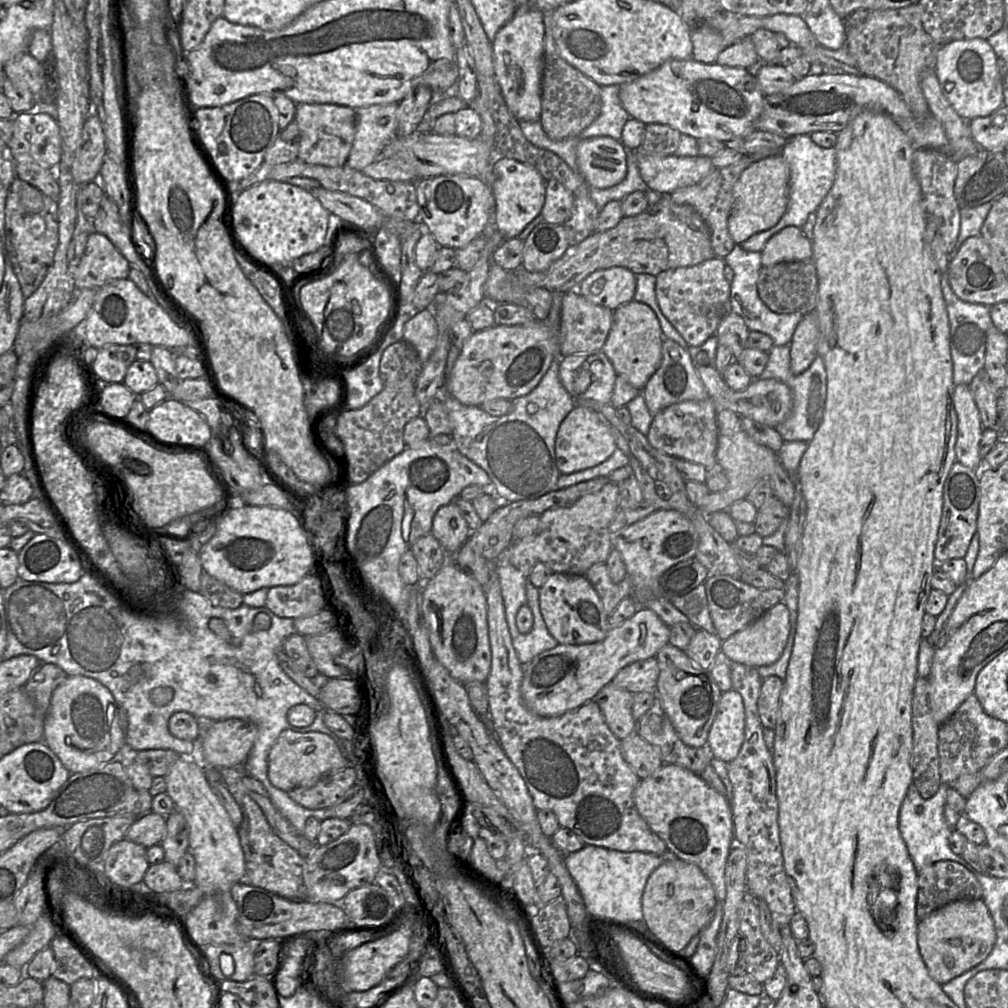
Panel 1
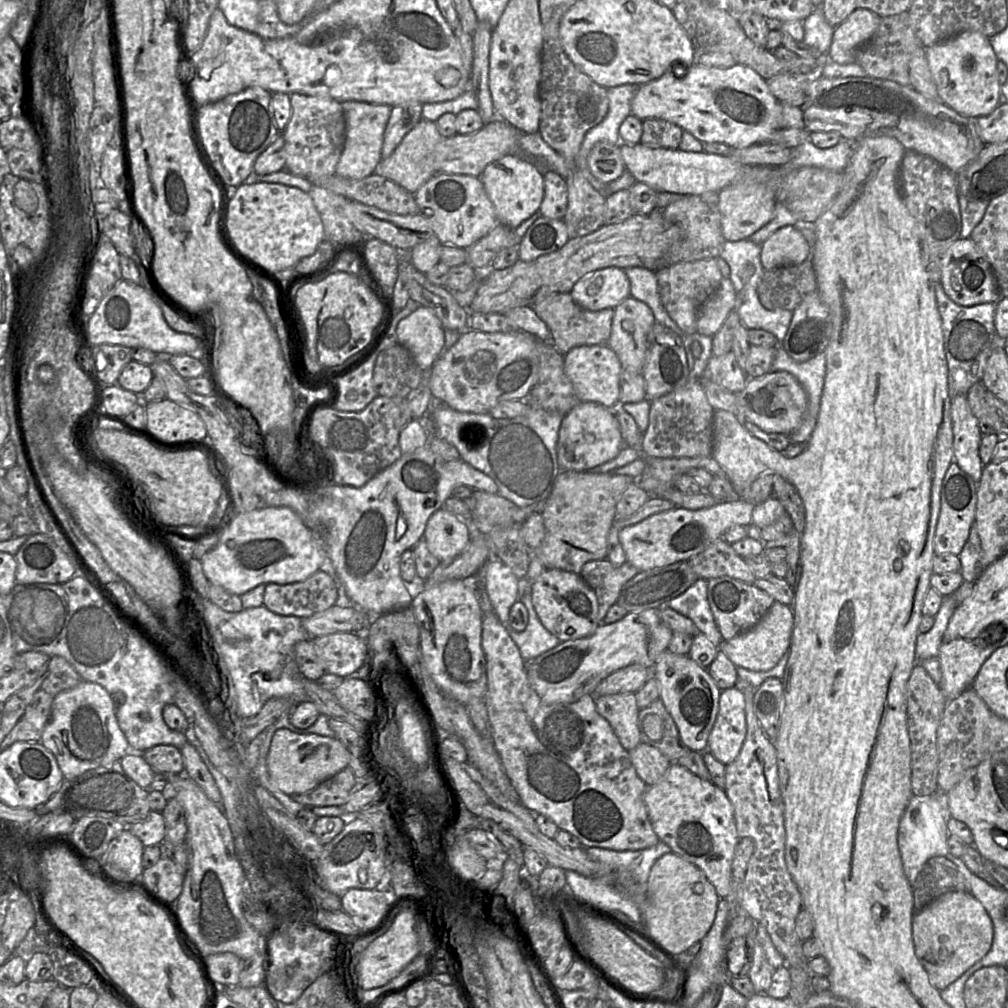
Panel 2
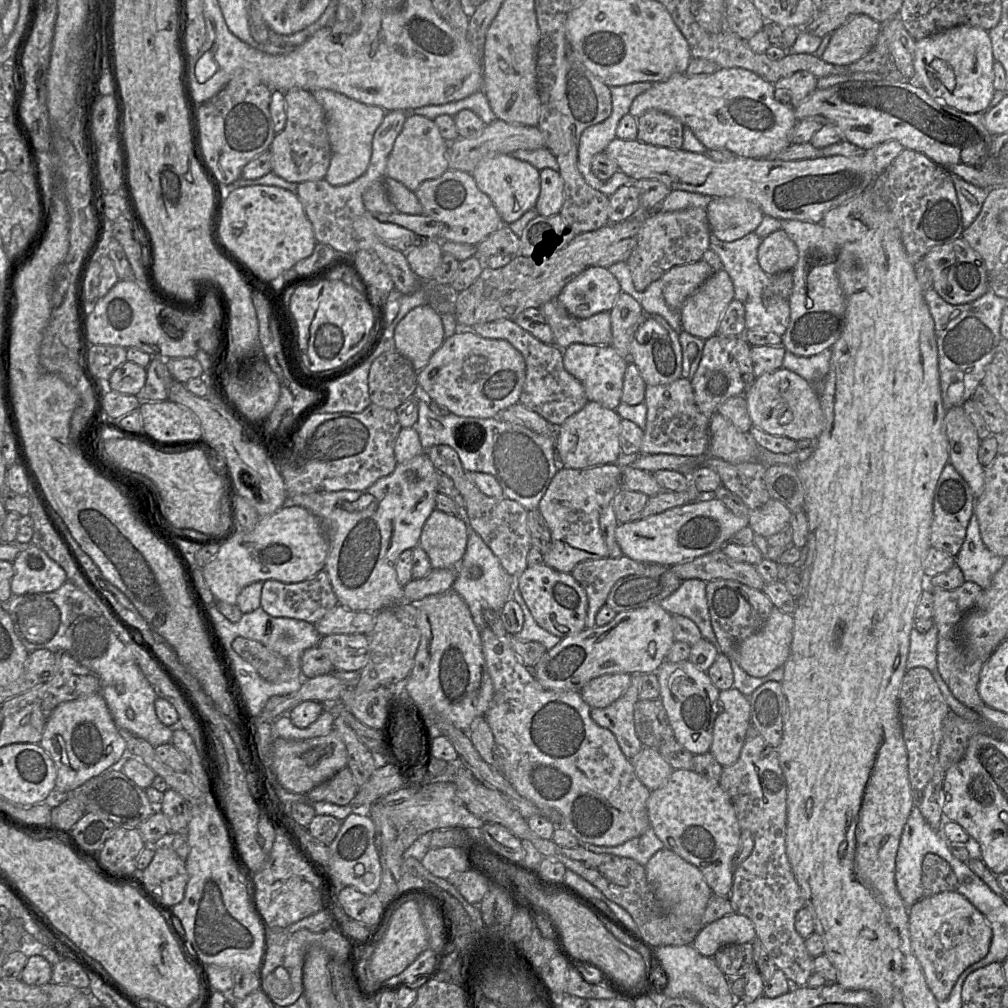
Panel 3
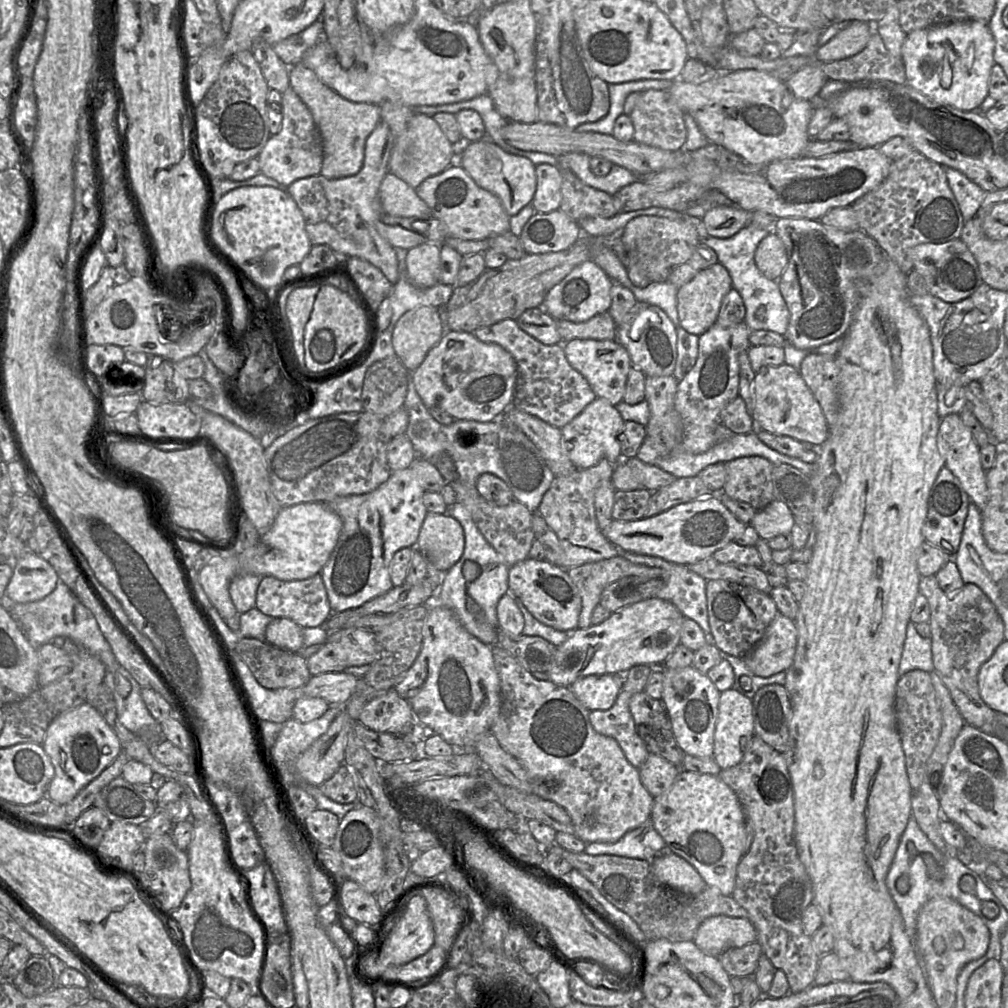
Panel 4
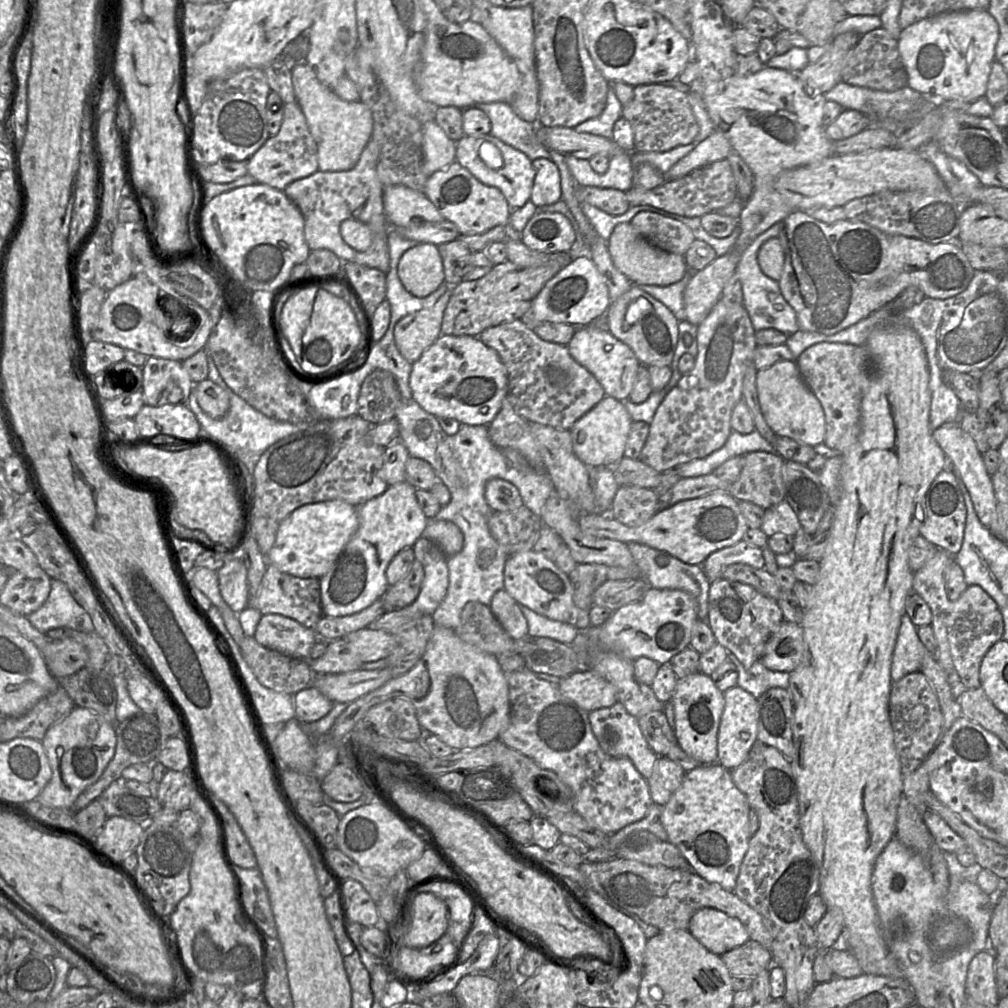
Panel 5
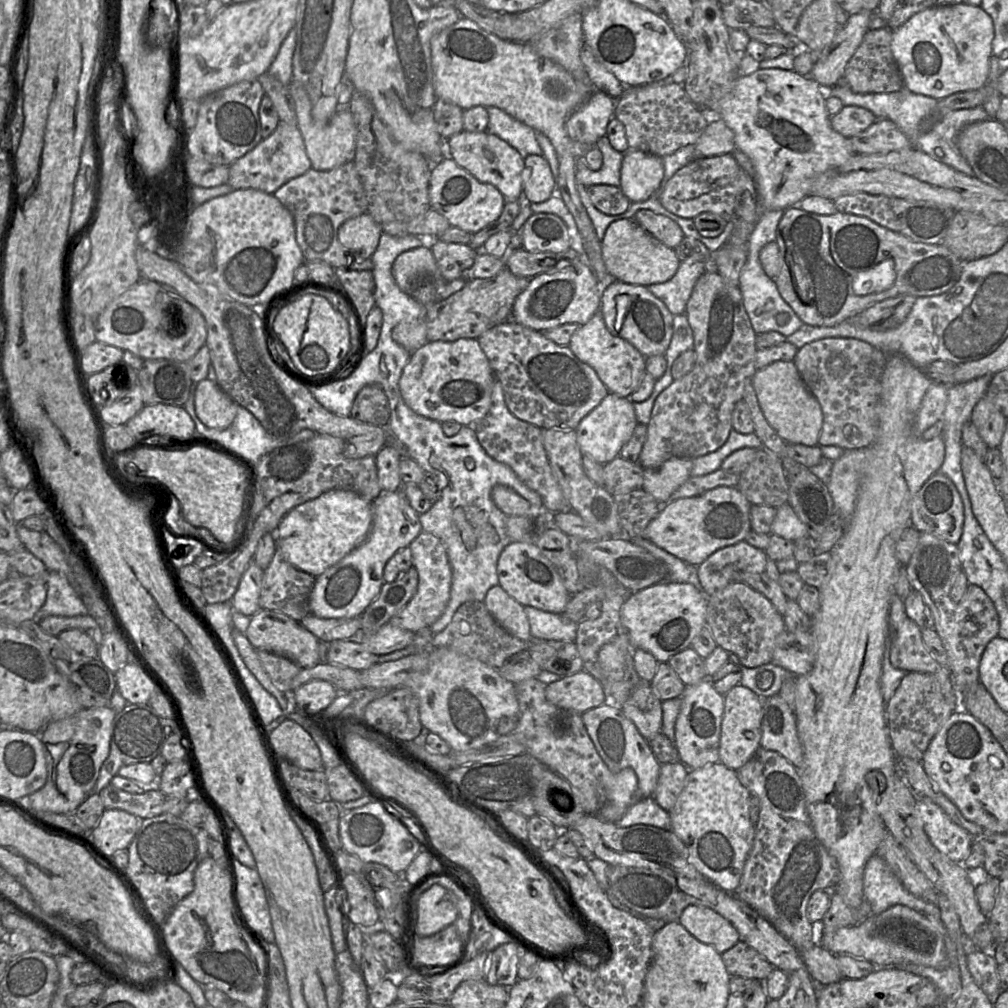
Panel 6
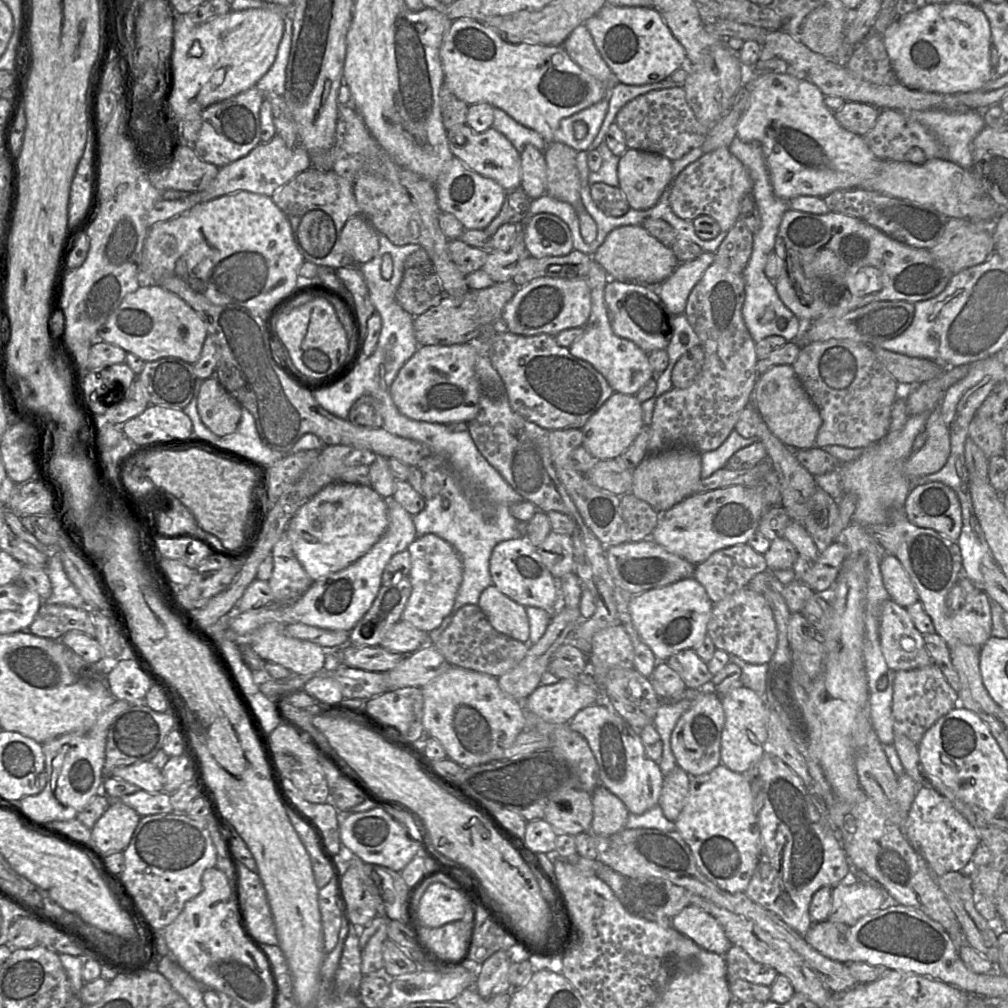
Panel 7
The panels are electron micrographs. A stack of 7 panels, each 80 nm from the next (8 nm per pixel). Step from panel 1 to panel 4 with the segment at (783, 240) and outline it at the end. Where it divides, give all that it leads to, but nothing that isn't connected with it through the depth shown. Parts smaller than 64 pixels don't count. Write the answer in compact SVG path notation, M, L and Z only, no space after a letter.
M770 233L758 244L755 264L768 279L777 281L783 274L788 264L788 256L783 242L775 233Z

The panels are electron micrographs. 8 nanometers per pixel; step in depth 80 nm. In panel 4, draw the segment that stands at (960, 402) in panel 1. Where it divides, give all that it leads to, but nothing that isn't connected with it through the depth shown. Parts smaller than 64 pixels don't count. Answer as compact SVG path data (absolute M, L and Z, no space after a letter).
M949 414L941 419L937 434L937 445L945 460L945 467L955 475L970 500L982 512L986 508L989 500L986 471L981 465L980 448L971 430L963 423L960 414Z

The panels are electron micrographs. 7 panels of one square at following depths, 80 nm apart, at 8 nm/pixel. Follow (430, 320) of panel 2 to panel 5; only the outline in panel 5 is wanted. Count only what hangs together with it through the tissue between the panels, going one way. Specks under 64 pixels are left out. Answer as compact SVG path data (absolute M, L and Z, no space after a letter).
M448 285L448 290L433 306L408 314L396 323L393 330L395 345L410 364L442 335L443 314L454 286Z

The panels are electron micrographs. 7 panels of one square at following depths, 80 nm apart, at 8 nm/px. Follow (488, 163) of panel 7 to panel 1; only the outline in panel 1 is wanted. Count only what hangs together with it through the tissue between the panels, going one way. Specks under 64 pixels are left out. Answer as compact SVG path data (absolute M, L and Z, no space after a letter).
M500 157L492 166L491 190L495 200L495 224L505 238L517 238L525 227L542 211L546 181L533 167L517 160Z

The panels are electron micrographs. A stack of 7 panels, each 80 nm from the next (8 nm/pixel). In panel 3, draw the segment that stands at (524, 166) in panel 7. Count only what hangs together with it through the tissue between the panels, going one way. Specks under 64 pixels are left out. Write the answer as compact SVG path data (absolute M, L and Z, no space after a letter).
M545 168L540 171L540 193L535 210L541 216L560 214L564 200L564 183L558 171Z

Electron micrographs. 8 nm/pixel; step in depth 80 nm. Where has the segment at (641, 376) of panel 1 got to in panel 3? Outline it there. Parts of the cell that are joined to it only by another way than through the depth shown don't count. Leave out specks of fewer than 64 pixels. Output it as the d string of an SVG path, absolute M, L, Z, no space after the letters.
M622 292L610 310L612 339L611 345L629 360L630 342L635 330L644 320L641 305L629 294Z

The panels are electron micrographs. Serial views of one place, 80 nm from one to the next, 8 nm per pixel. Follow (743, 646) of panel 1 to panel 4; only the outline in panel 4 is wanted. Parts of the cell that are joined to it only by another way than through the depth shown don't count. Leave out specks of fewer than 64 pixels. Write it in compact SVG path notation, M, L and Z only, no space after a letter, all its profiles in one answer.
M778 611L761 640L743 659L753 674L770 677L790 668L796 646L797 628L794 620Z

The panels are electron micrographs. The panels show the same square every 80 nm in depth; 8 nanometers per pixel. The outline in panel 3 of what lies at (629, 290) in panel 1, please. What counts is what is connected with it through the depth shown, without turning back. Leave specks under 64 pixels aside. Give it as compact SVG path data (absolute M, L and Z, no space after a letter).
M593 266L571 280L556 297L577 318L610 311L621 293L619 282L606 267Z

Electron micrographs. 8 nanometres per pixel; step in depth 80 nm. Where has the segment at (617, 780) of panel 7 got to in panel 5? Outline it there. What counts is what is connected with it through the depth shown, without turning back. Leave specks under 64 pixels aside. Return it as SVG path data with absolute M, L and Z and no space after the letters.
M616 701L610 707L590 711L588 718L592 731L606 754L613 757L627 757L646 780L651 776L659 756L650 748L642 734L637 718L628 713L621 702Z

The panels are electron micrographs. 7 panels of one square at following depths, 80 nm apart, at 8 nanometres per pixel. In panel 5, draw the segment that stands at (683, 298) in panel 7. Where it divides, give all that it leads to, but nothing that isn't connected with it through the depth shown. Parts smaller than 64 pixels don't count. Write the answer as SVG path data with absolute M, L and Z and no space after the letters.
M687 270L679 281L668 286L638 285L639 288L656 300L663 303L675 316L678 321L685 320L683 293L685 287L692 277L691 270Z

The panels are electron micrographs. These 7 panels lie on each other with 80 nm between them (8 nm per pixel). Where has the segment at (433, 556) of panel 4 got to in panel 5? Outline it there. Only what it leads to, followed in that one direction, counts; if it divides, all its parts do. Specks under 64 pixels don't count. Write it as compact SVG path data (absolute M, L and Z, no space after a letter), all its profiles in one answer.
M429 519L422 536L435 542L446 556L453 556L463 548L463 533L451 521Z

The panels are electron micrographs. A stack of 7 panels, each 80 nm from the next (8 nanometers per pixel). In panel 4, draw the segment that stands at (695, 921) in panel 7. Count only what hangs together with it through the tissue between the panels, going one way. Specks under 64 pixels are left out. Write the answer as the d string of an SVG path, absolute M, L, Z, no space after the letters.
M716 915L700 924L693 941L705 954L718 957L728 949L756 941L756 929L748 918Z

